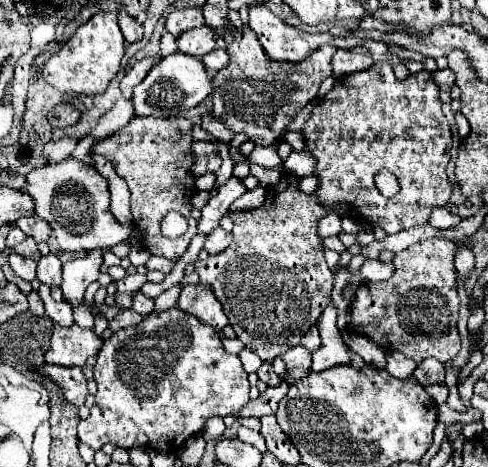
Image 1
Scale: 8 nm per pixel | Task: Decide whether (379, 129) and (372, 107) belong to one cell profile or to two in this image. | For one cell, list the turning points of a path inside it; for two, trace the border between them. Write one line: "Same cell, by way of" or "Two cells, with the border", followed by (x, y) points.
Same cell, by way of (378, 118)

